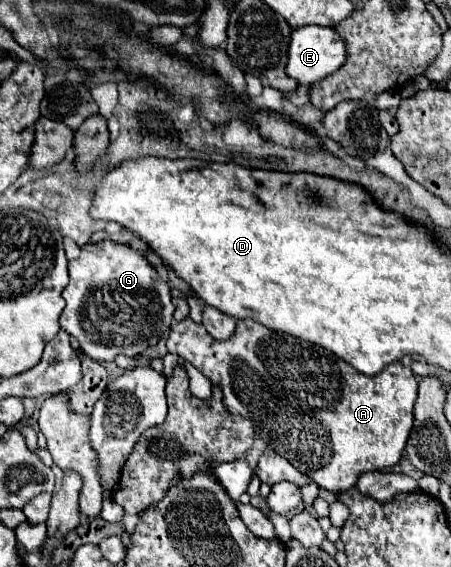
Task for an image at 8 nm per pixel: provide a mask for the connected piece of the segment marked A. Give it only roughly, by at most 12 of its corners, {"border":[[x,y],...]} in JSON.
{"border":[[253,319],[167,351],[325,491],[393,467],[417,379]]}

